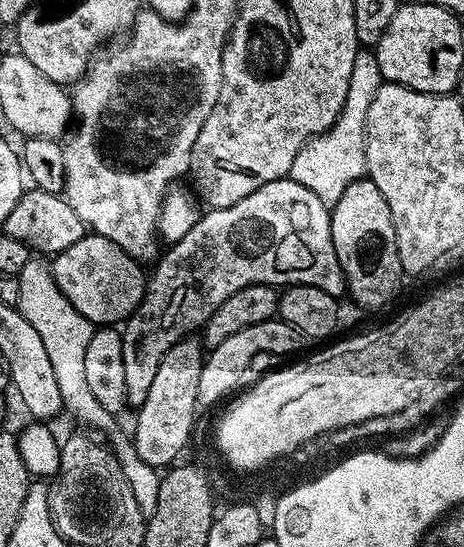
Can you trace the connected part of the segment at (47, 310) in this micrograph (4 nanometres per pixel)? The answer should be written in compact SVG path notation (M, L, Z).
M33 259L25 263L25 267L17 276L21 283L21 299L17 308L45 343L53 375L57 377L58 390L61 391L64 410L67 413L71 412L81 424L107 433L106 440L115 452L125 480L129 483L134 498L137 499L137 506L146 518L151 517L153 511L157 511L157 494L161 491L160 470L156 466L145 463L145 459L137 455L132 438L128 434L126 437L119 430L119 425L115 422L118 421L116 414L105 411L105 407L97 403L97 398L89 388L89 382L85 380L85 347L89 347L89 339L93 332L91 321L85 319L85 315L81 315L81 311L77 311L73 303L69 303L69 299L65 299L65 295L57 287L55 277L51 273L51 266L46 260Z

